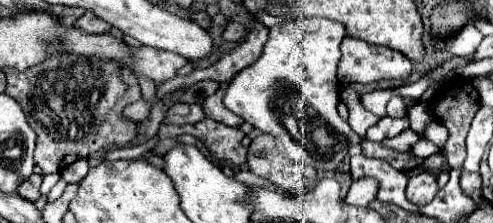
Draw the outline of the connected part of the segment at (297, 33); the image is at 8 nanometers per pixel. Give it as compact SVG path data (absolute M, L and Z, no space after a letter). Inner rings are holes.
M321 16L299 18L299 20L275 24L273 28L269 28L269 40L265 44L265 52L261 54L261 58L255 64L251 64L249 68L241 70L229 82L229 88L223 98L223 104L231 112L235 112L237 116L241 116L245 122L253 124L261 132L275 136L275 140L283 148L283 154L289 160L309 164L319 172L337 172L341 162L349 154L349 146L353 146L361 140L351 130L351 126L341 120L341 116L337 112L339 88L341 88L339 80L337 80L337 62L341 58L339 44L341 44L343 36L345 36L345 26L341 26L339 22L333 22L329 18L321 18ZM289 116L299 120L299 128L307 136L307 148L303 144L299 144L299 140L291 134L291 130L287 126Z

